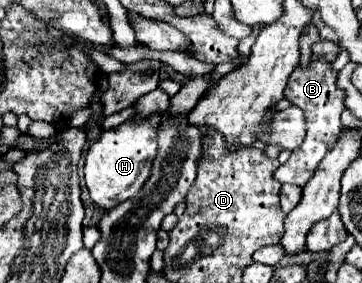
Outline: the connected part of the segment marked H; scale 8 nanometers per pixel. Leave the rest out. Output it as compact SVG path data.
M148 117L146 121L126 121L122 125L118 125L116 129L110 129L110 131L104 131L100 135L100 139L88 149L86 153L86 165L84 165L84 179L86 179L86 187L90 191L90 197L96 205L100 205L102 209L112 209L116 205L120 205L122 201L126 199L132 199L140 189L142 185L146 183L148 175L150 175L150 165L152 165L152 159L156 157L156 133L152 129L152 119L154 117Z

